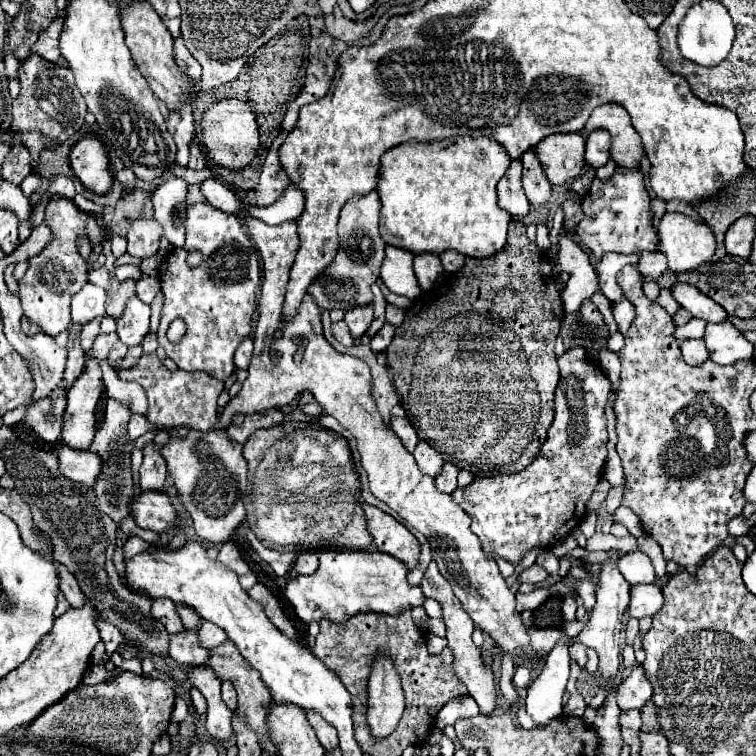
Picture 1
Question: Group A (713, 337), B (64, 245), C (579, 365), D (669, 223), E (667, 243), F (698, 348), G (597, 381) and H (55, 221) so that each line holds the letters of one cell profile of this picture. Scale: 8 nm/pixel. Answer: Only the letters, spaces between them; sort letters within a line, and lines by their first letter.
A
B H
C G
D E
F

